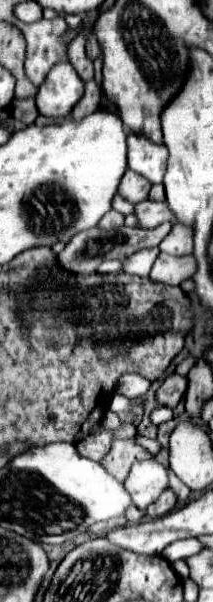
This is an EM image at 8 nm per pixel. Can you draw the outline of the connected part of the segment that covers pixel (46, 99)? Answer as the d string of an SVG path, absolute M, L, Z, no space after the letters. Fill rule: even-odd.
M66 61L54 67L36 95L36 107L46 117L68 117L72 107L84 95L84 83Z

